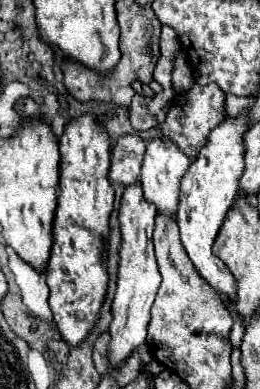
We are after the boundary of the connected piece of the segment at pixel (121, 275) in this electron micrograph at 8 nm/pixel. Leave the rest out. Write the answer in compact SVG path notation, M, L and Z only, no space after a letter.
M136 181L134 185L128 185L124 189L120 209L118 209L122 247L120 247L116 295L112 301L112 323L108 327L108 333L110 333L108 361L112 365L112 371L118 369L132 355L132 351L146 341L150 307L156 297L156 289L160 285L160 273L158 273L158 265L154 259L154 245L152 245L154 217L156 217L156 207L154 203L146 201L140 181Z

